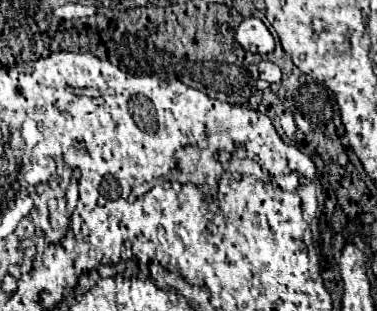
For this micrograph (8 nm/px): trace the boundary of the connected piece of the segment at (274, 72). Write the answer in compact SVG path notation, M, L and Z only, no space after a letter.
M263 60L259 64L259 74L261 74L261 80L273 84L273 82L281 82L281 70L277 64L269 62L269 60Z

